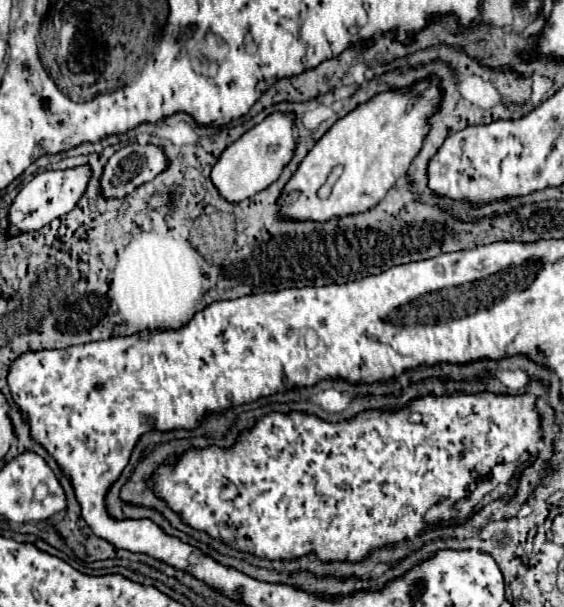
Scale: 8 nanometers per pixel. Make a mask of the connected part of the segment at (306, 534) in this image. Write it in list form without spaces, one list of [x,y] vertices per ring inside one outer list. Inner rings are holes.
[[[523,393],[523,395],[443,395],[443,399],[435,399],[435,395],[427,395],[427,399],[419,399],[419,403],[411,403],[411,407],[401,407],[401,409],[395,409],[395,411],[363,411],[363,415],[355,415],[355,419],[347,419],[347,421],[339,421],[339,423],[329,423],[329,421],[323,421],[315,415],[305,415],[305,413],[299,413],[299,411],[291,411],[291,413],[271,411],[269,415],[261,417],[253,425],[253,429],[245,429],[241,433],[239,451],[235,451],[235,447],[225,449],[225,447],[217,447],[217,445],[205,447],[205,449],[191,447],[185,453],[181,453],[181,457],[173,465],[161,463],[151,473],[149,481],[151,481],[153,493],[159,499],[163,499],[167,503],[167,507],[171,511],[175,511],[185,525],[189,525],[197,531],[205,531],[213,539],[221,539],[221,531],[225,527],[231,527],[233,533],[245,545],[243,551],[247,551],[247,553],[251,553],[259,559],[267,559],[267,561],[289,559],[291,561],[291,559],[301,559],[305,555],[317,555],[323,563],[333,563],[333,561],[359,563],[375,549],[393,547],[403,539],[411,539],[415,535],[421,535],[423,525],[425,525],[423,519],[425,519],[425,513],[431,505],[437,505],[441,501],[468,499],[475,489],[475,479],[471,477],[471,471],[479,473],[481,477],[487,477],[493,465],[519,461],[521,455],[529,453],[529,451],[537,451],[541,417],[539,417],[539,409],[537,409],[535,401],[537,401],[535,395],[531,395],[531,393]],[[413,411],[421,415],[419,423],[409,423],[407,417]],[[227,483],[235,483],[237,493],[239,493],[231,501],[221,499],[221,491]]]

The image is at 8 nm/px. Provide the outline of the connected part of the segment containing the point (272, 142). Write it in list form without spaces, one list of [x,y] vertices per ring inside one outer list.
[[[271,113],[223,151],[217,165],[213,167],[211,179],[227,201],[239,203],[243,199],[249,199],[279,179],[283,167],[293,159],[295,153],[295,121],[297,117],[293,113]]]

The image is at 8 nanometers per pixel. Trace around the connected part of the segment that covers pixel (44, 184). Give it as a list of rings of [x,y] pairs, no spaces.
[[[79,165],[79,167],[63,169],[63,171],[45,171],[45,173],[35,175],[33,181],[21,189],[21,193],[17,195],[17,199],[11,205],[11,211],[9,211],[11,225],[9,225],[7,233],[19,235],[23,231],[35,231],[35,229],[49,225],[53,219],[67,215],[77,205],[81,195],[85,193],[89,179],[91,179],[89,165]]]

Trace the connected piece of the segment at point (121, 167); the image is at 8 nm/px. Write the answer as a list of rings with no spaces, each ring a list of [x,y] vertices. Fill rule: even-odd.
[[[129,143],[105,165],[101,187],[105,197],[125,197],[135,187],[155,179],[169,167],[167,153],[157,145]]]

